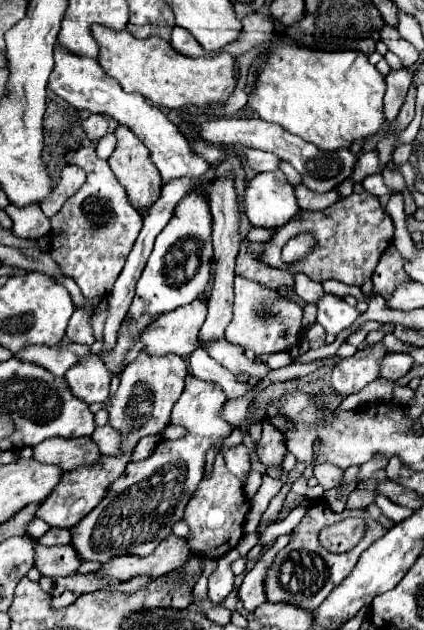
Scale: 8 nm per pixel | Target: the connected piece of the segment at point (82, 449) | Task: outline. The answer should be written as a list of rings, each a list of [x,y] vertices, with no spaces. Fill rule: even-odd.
[[[89,437],[81,439],[47,439],[33,447],[33,459],[39,463],[57,465],[63,471],[71,471],[79,465],[93,465],[99,459],[99,449]]]

